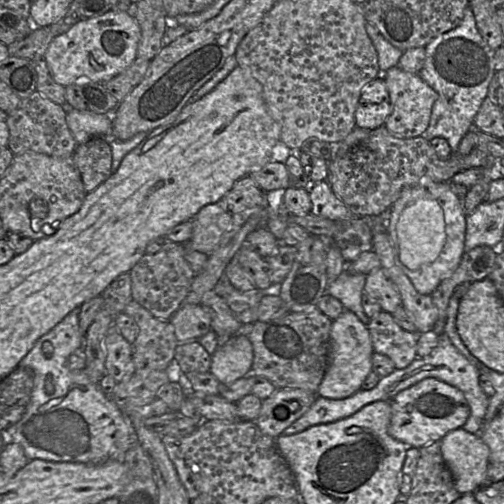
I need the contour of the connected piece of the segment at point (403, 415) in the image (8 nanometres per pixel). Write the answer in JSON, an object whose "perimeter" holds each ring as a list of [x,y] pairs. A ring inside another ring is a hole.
{"perimeter":[[[430,377],[399,392],[391,401],[392,417],[389,434],[407,446],[421,447],[441,439],[450,431],[461,428],[470,415],[470,406],[458,388]]]}

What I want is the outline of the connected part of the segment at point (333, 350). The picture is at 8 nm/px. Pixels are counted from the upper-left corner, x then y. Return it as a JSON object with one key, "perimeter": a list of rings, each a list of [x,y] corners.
{"perimeter":[[[351,311],[343,313],[332,322],[329,338],[329,362],[317,395],[329,399],[344,399],[358,390],[372,371],[374,353],[368,325],[365,325]]]}

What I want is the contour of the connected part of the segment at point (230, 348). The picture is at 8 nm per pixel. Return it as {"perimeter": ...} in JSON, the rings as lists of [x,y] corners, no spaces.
{"perimeter":[[[245,333],[232,336],[212,355],[210,372],[221,384],[231,384],[251,373],[253,348]]]}

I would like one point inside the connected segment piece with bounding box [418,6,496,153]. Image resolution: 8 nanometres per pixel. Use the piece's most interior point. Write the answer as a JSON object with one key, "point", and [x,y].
{"point":[459,65]}

